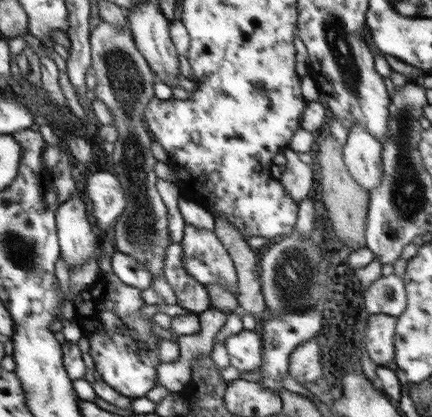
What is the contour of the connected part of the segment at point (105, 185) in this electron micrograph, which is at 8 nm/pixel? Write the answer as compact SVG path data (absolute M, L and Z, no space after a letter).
M94 172L86 174L85 196L91 200L91 214L96 225L107 230L125 208L123 190L114 173Z

